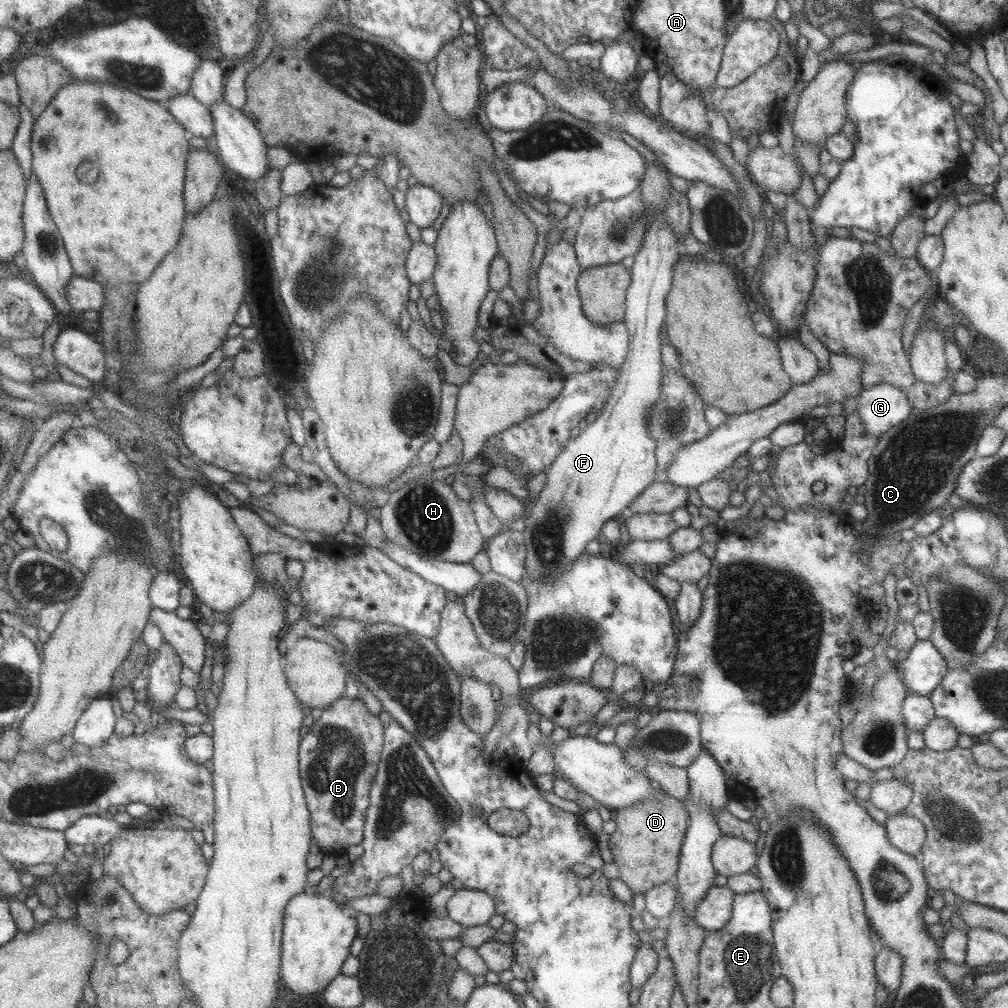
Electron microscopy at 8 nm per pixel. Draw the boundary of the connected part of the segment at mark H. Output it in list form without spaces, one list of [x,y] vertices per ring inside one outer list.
[[[426,474],[401,483],[397,490],[389,493],[385,504],[377,511],[378,521],[386,538],[393,544],[402,546],[419,556],[456,563],[469,563],[473,556],[485,546],[486,540],[478,531],[470,504],[459,499],[451,489],[451,485],[443,479],[436,480]]]

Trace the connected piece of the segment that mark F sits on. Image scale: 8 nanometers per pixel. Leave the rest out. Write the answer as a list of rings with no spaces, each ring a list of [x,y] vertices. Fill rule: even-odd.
[[[645,161],[644,171],[639,180],[638,191],[642,203],[650,214],[649,228],[645,232],[641,248],[635,252],[633,266],[629,268],[630,284],[625,294],[625,315],[622,322],[629,331],[629,344],[627,354],[624,356],[621,367],[617,370],[615,386],[611,389],[608,401],[602,406],[592,423],[587,424],[583,431],[573,439],[569,439],[563,450],[547,467],[546,480],[537,496],[527,505],[524,514],[525,528],[521,532],[524,538],[526,557],[524,567],[526,578],[540,584],[551,584],[557,580],[573,561],[585,553],[585,546],[599,534],[603,523],[611,519],[621,519],[626,513],[627,505],[638,494],[641,494],[656,477],[656,442],[646,433],[644,416],[649,405],[659,396],[661,378],[663,378],[662,361],[660,360],[659,335],[661,324],[666,316],[665,296],[669,293],[672,282],[673,267],[677,265],[682,249],[675,240],[673,232],[667,228],[664,216],[664,200],[670,193],[668,170],[662,162]]]

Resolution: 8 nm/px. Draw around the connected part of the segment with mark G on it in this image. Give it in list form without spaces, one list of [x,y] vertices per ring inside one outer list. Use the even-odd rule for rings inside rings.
[[[889,384],[864,388],[856,400],[855,412],[863,421],[864,431],[877,438],[895,424],[905,420],[910,413],[904,392]]]

